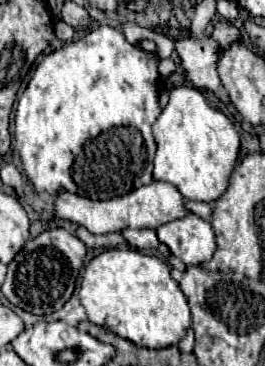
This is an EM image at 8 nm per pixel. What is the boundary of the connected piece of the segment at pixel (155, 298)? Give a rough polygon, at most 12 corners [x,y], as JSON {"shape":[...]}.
{"shape":[[105,250],[83,274],[93,324],[145,348],[191,326],[171,266]]}

